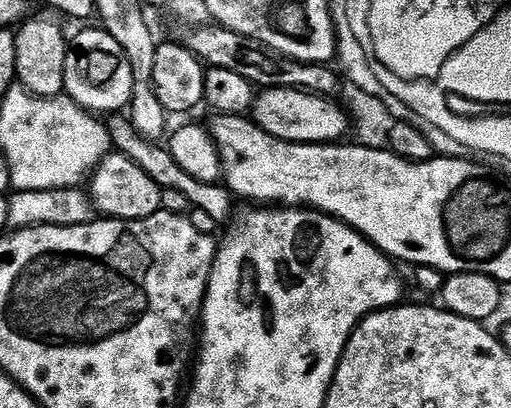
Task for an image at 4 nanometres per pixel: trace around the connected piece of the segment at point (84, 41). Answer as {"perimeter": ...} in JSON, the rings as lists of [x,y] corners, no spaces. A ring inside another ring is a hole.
{"perimeter":[[[102,27],[86,29],[75,41],[73,38],[72,48],[66,55],[64,83],[65,96],[94,115],[114,115],[125,110],[133,99],[135,87],[133,67],[128,55]]]}

